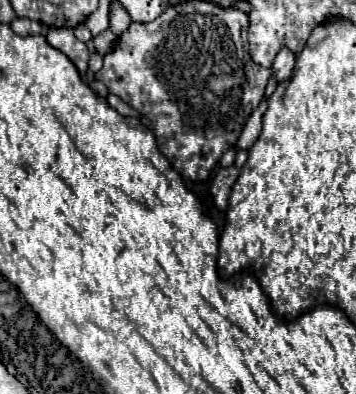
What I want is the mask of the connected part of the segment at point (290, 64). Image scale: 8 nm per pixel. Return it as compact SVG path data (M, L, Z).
M282 49L278 55L276 55L276 61L272 65L272 75L276 77L276 81L286 81L290 79L290 73L294 69L294 63L296 63L296 55L290 51L290 49Z

